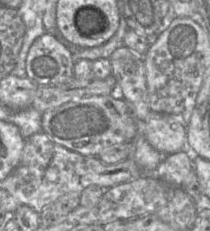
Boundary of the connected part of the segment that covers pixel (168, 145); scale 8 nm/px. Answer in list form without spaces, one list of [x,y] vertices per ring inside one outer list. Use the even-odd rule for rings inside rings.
[[[150,112],[145,123],[137,122],[149,144],[164,156],[187,146],[187,126],[166,114]]]

